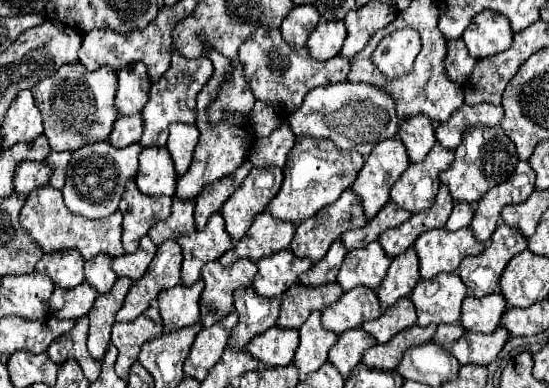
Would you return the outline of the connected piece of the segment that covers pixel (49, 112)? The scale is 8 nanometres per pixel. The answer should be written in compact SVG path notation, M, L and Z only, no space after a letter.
M81 63L61 65L53 75L41 79L33 89L35 105L43 115L45 137L51 151L75 151L85 145L105 141L117 121L119 113L113 105L117 89L117 75L113 69L87 71Z

